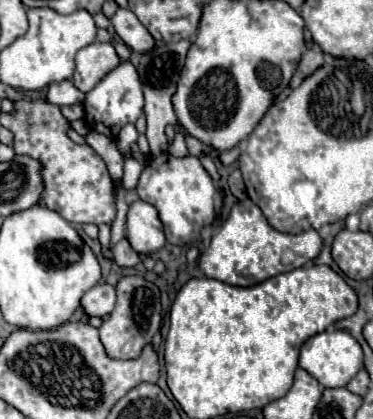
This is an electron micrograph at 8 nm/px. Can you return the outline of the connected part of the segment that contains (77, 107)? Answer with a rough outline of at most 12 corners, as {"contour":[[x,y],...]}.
{"contour":[[82,104],[64,106],[62,114],[74,122],[84,118]]}

